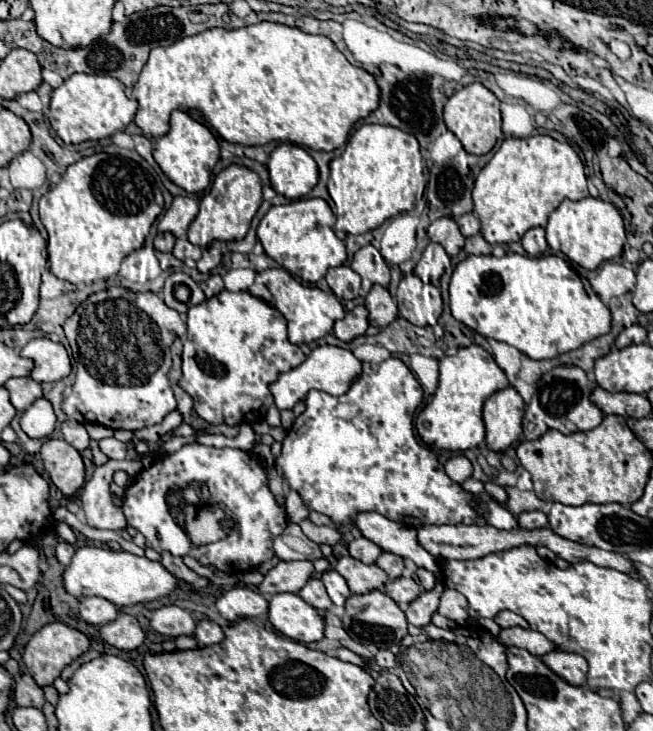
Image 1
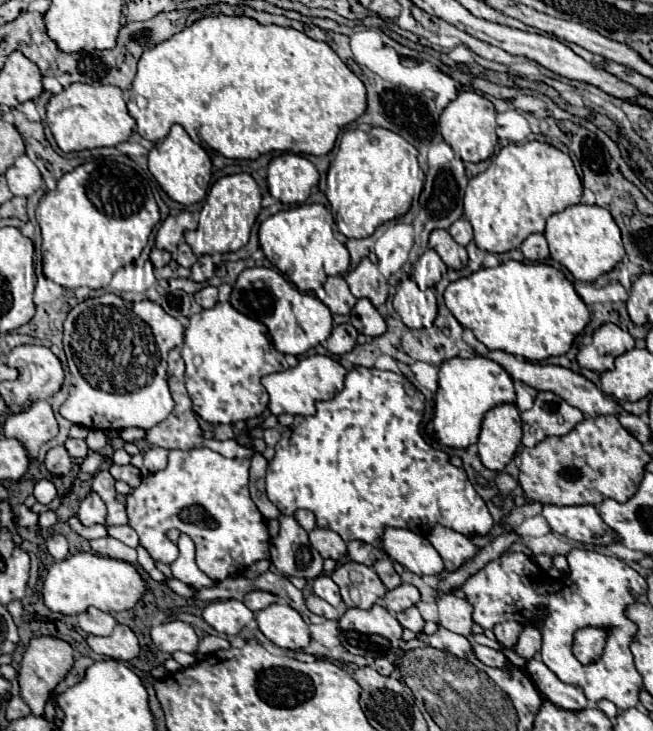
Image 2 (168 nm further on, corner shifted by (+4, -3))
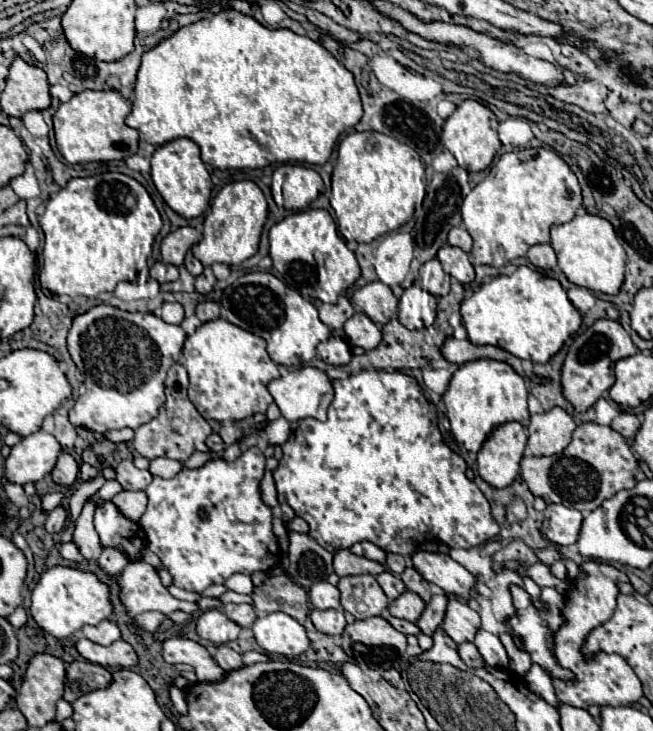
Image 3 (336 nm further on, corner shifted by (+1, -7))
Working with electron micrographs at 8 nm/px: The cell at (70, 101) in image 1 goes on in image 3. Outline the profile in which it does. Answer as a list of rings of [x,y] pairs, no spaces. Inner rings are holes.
[[[84,90],[72,100],[60,104],[54,114],[54,134],[58,152],[70,164],[86,164],[98,160],[124,160],[138,150],[138,130],[126,126],[130,104],[120,92]]]

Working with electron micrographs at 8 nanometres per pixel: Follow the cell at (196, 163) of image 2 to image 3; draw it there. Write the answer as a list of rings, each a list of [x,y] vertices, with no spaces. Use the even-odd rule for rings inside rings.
[[[176,138],[160,146],[152,154],[152,180],[162,198],[166,200],[166,204],[184,218],[200,216],[210,204],[210,194],[212,194],[210,172],[200,160],[200,148],[190,138]]]

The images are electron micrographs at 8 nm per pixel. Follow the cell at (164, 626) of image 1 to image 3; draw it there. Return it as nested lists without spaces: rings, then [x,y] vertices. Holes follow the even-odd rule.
[[[172,636],[162,642],[162,658],[170,664],[186,664],[192,666],[198,682],[214,682],[220,680],[226,672],[212,660],[208,650],[184,636]]]

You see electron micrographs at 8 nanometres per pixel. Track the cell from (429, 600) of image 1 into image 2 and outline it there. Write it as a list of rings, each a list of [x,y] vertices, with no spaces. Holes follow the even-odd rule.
[[[415,606],[409,608],[409,610],[405,610],[405,612],[395,614],[395,618],[399,620],[399,624],[401,624],[403,628],[407,628],[407,630],[411,630],[411,632],[415,632],[415,634],[419,634],[419,632],[423,630],[423,624],[425,624],[425,620],[421,618],[421,614],[419,614],[419,610],[417,610]]]

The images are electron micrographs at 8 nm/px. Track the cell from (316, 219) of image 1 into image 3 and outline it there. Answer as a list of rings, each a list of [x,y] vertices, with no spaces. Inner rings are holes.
[[[302,210],[286,216],[270,228],[270,258],[278,276],[308,300],[336,302],[338,294],[354,284],[360,266],[352,250],[340,238],[332,216],[326,210]]]

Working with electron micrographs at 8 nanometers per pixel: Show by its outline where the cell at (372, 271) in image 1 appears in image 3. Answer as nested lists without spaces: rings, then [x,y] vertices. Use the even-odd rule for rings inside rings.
[[[380,280],[368,282],[366,286],[358,288],[352,296],[352,302],[380,326],[384,326],[390,320],[398,306],[398,300],[392,294],[392,290],[384,286]]]

